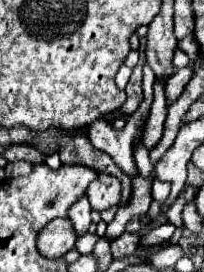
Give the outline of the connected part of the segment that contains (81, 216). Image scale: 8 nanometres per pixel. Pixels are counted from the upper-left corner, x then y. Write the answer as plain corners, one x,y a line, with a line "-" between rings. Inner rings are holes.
86,195
80,197
80,199
74,203
74,207
70,209
70,221
72,221
72,227
74,227
74,231
76,231
76,237
82,237
84,233
88,233
88,227
90,227
90,223
92,223
90,211
92,211
92,207
90,207

